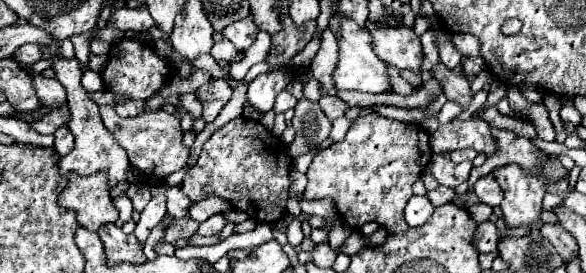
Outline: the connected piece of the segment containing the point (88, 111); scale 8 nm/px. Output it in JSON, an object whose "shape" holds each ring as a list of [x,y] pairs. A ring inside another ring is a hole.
{"shape":[[[43,45],[41,47],[43,51],[43,59],[49,59],[53,65],[51,69],[55,71],[55,79],[67,89],[67,105],[69,105],[69,111],[71,111],[71,119],[67,123],[67,127],[71,129],[71,133],[75,135],[75,149],[61,157],[59,161],[59,169],[61,169],[61,175],[71,175],[71,173],[77,173],[77,175],[91,175],[91,173],[97,173],[101,169],[107,169],[107,177],[109,177],[109,185],[115,187],[119,181],[125,179],[125,169],[129,165],[129,159],[127,159],[127,153],[125,149],[121,149],[113,137],[113,133],[109,133],[101,121],[101,115],[99,115],[99,105],[89,97],[89,91],[81,85],[81,63],[77,59],[65,59],[61,57],[59,53],[59,45]]]}

